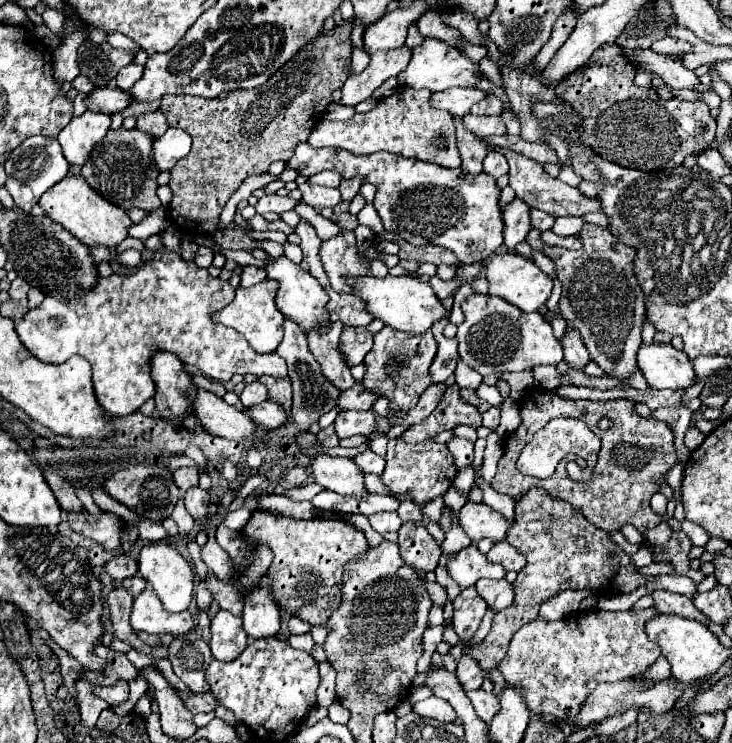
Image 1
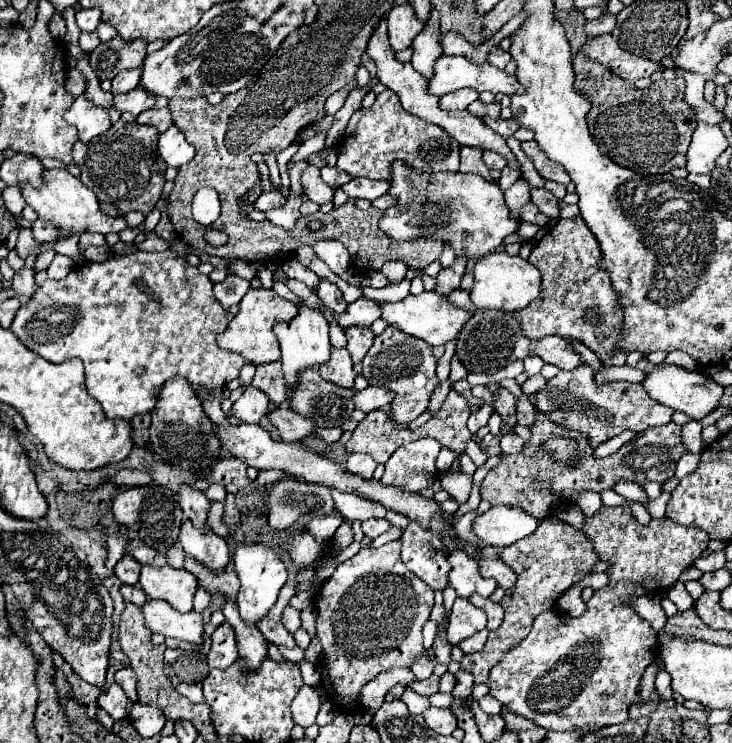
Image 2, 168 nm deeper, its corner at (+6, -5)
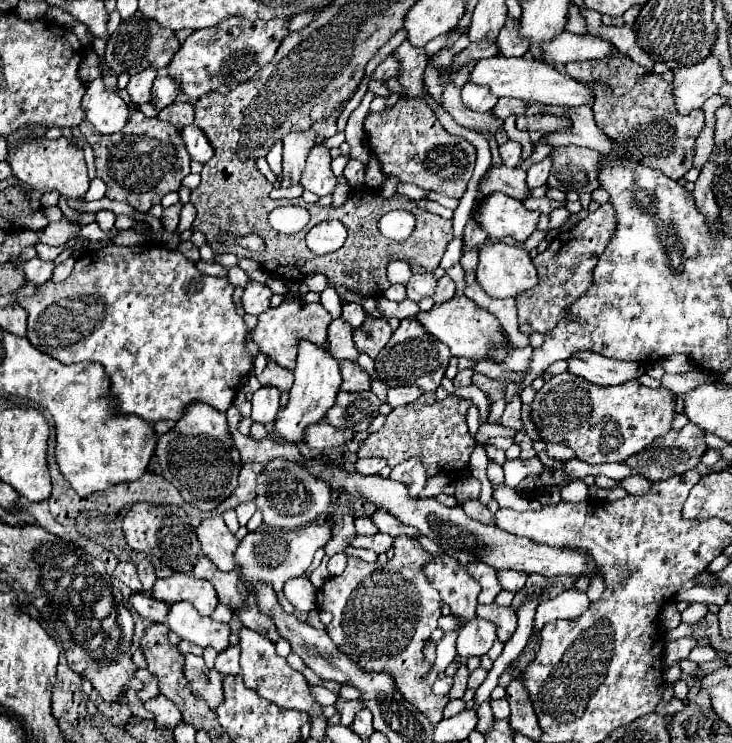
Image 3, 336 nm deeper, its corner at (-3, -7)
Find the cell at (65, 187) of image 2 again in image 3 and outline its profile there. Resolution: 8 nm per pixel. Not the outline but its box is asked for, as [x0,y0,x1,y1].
[9,137,89,203]

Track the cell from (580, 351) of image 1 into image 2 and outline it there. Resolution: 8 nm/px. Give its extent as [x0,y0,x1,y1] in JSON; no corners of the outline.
[532,365,674,449]

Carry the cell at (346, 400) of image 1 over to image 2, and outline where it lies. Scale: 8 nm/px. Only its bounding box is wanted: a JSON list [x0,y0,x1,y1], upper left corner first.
[354,387,394,413]

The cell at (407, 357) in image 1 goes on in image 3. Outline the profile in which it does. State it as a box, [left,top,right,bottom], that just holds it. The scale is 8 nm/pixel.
[375,319,451,393]

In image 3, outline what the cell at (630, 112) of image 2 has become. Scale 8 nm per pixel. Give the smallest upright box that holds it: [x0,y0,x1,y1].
[565,55,705,179]

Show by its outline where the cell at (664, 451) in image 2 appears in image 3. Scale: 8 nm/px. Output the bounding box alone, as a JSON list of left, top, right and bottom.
[623,423,707,481]

